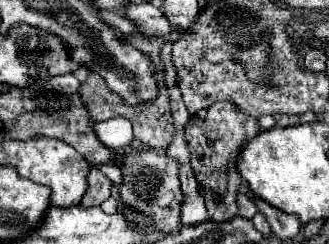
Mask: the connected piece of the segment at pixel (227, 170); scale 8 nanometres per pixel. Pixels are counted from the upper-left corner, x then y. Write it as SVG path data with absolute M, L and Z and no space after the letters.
M217 101L209 107L205 119L193 115L185 125L185 143L191 151L189 165L193 169L199 187L205 191L205 207L209 211L211 221L227 221L237 215L237 191L241 185L241 177L235 169L235 159L249 139L259 133L257 119L251 115L243 115L235 105Z

